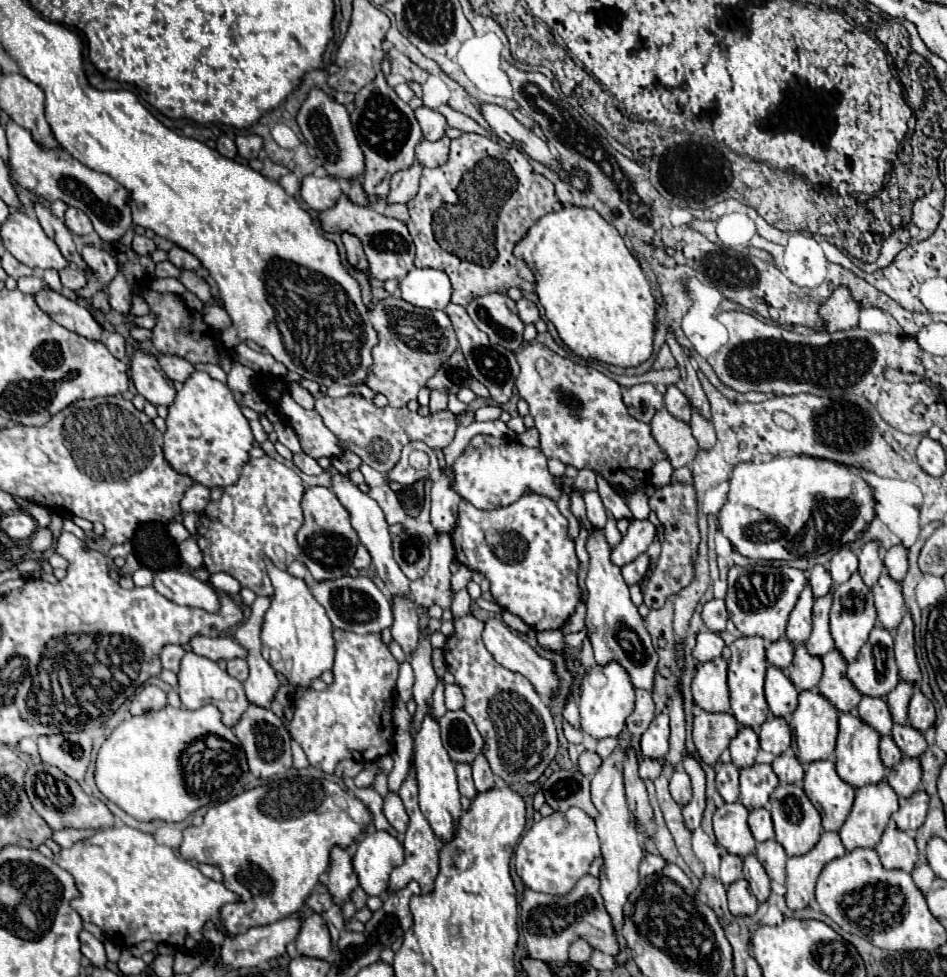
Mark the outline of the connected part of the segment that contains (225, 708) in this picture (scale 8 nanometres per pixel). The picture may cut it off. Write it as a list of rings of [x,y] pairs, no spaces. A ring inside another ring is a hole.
[[[188,651],[182,657],[178,679],[180,679],[178,691],[180,691],[182,705],[186,709],[194,711],[194,709],[200,709],[200,707],[212,703],[220,709],[226,727],[234,727],[240,721],[240,715],[244,715],[244,711],[248,709],[248,701],[246,701],[246,695],[244,695],[244,685],[238,679],[230,677],[226,671],[222,671],[214,661],[210,661],[206,657],[200,657],[200,655]]]

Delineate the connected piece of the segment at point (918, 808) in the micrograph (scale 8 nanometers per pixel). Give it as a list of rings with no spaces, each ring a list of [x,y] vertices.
[[[916,791],[912,797],[902,799],[900,809],[892,815],[894,823],[900,827],[900,831],[916,831],[922,827],[928,811],[928,795],[926,791]]]

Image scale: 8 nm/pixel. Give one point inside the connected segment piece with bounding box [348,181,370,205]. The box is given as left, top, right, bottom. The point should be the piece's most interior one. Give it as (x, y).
(355, 192)

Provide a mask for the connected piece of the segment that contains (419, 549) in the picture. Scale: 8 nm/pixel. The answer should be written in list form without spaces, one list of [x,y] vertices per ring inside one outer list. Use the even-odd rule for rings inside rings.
[[[402,531],[396,537],[392,537],[394,559],[410,581],[420,579],[428,571],[428,563],[430,563],[428,545],[430,545],[430,537],[422,533],[412,535],[408,531]]]

